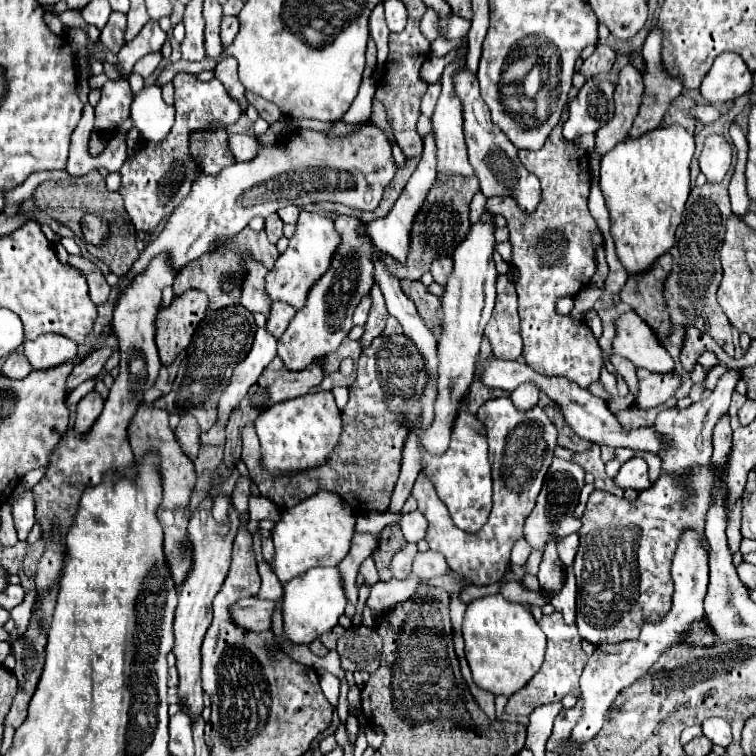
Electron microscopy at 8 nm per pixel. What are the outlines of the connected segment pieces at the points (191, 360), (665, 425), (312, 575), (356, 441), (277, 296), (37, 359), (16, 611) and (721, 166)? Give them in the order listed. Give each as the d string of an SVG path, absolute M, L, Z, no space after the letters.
M242 305L224 307L220 311L208 311L194 333L190 347L186 349L186 357L178 369L172 391L156 399L152 405L176 415L192 413L198 419L200 429L208 431L216 423L218 399L226 391L226 385L230 383L232 369L240 361L244 361L254 341L254 333L256 333L254 315Z
M728 371L722 381L718 383L718 387L710 393L710 397L692 403L686 409L678 409L678 407L670 407L670 409L662 409L660 415L656 417L654 429L656 433L666 441L666 449L658 453L660 461L662 461L662 473L670 475L674 479L676 485L690 485L688 483L688 475L696 469L696 467L706 467L710 463L712 457L712 431L716 427L716 423L720 421L720 417L728 411L730 405L730 395L734 393L734 387L740 379L740 371Z
M316 567L308 569L292 581L284 583L282 597L282 618L284 637L292 645L310 645L316 637L330 631L338 617L344 613L346 597L342 589L342 579L336 567Z
M390 335L390 337L376 337L368 349L362 351L360 361L358 361L358 377L354 385L350 387L350 399L342 411L342 435L336 445L336 449L326 457L326 461L314 469L298 471L298 473L286 473L272 477L266 473L262 467L262 453L260 453L260 443L258 435L254 431L254 423L247 423L242 431L242 452L241 459L246 463L252 481L258 485L258 491L262 497L268 497L272 503L276 503L280 509L290 509L298 505L300 501L308 499L310 495L318 491L334 491L342 499L350 503L354 511L362 511L364 505L368 505L368 511L386 511L390 505L390 495L396 485L400 465L402 465L402 447L412 429L416 429L416 423L420 421L418 417L422 415L420 407L420 397L422 391L428 383L428 373L426 373L426 363L420 355L416 345L404 335Z
M300 211L300 217L296 221L296 231L290 239L288 249L276 259L276 265L266 275L266 295L270 301L284 301L292 305L294 309L302 309L306 305L308 291L312 285L326 273L326 269L332 263L332 257L336 253L336 247L340 245L340 235L334 229L332 217L326 217L316 211Z
M46 333L36 341L26 341L24 355L30 359L34 369L50 369L74 359L78 355L78 345L62 335Z
M36 591L27 593L24 601L9 611L10 617L16 622L18 626L18 634L24 635L32 617L32 605L36 596Z
M710 135L704 141L704 149L700 153L698 165L706 175L708 183L718 183L724 179L732 163L732 147L722 135Z

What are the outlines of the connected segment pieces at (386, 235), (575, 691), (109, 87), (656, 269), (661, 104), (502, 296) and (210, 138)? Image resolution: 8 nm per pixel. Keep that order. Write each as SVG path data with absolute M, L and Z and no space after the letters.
M432 133L424 139L424 155L416 167L416 171L412 173L412 177L408 179L404 191L400 193L400 197L396 199L394 207L390 209L390 213L384 217L384 219L374 219L370 223L366 223L366 233L372 241L372 245L380 251L380 253L386 253L390 255L392 259L396 259L398 263L406 263L406 257L408 257L408 251L410 251L410 233L412 233L412 225L414 225L414 219L418 215L418 211L422 209L422 203L428 195L428 191L432 189L436 181L436 169L434 169L434 137Z
M552 613L546 615L538 621L540 629L546 633L548 637L548 649L546 649L546 659L540 667L540 671L530 679L530 683L520 689L518 693L514 693L508 703L506 703L506 713L508 715L530 715L536 707L546 705L546 703L554 703L560 701L564 695L572 693L572 695L580 695L580 685L578 679L582 675L582 669L586 667L586 653L580 649L580 641L582 637L578 635L576 625L566 625L566 621L562 619L560 613Z
M126 79L120 81L108 81L102 89L100 103L96 105L96 129L108 133L108 127L114 125L118 127L124 123L130 115L130 103L132 103L132 93L130 85Z
M662 255L652 269L642 275L630 277L620 291L620 299L632 307L654 331L656 339L664 343L672 333L668 305L664 301L664 281L672 271L672 255Z
M654 27L650 35L646 37L642 55L648 65L648 71L644 75L644 97L640 103L640 111L634 119L632 129L628 131L628 139L636 139L648 131L654 131L664 121L664 115L670 107L670 103L682 93L682 83L674 77L670 77L660 63L660 43L662 33Z
M498 275L498 297L490 323L484 329L484 335L490 337L494 357L498 359L518 359L522 353L520 339L520 319L518 319L518 301L516 289L506 275Z
M216 127L192 135L192 155L196 155L206 175L218 175L224 167L234 163L234 155L228 149L228 133Z

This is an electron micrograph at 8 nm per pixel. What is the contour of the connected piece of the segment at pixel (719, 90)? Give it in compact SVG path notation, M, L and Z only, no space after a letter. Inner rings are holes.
M722 53L714 59L712 69L700 85L700 93L708 103L734 101L752 89L752 73L736 53Z

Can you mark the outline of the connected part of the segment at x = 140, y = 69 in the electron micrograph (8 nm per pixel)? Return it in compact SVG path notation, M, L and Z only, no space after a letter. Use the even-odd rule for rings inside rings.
M150 55L150 57L142 57L136 65L134 65L134 69L132 69L132 73L136 73L136 75L140 75L140 73L144 73L144 75L150 75L154 69L156 69L156 55Z

